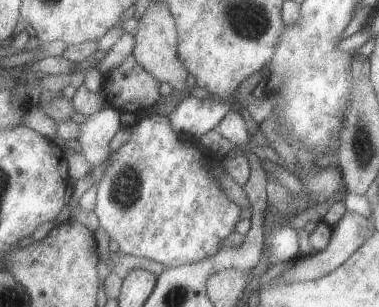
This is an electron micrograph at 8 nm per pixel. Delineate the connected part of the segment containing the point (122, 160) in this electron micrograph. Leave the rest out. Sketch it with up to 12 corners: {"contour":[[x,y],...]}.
{"contour":[[165,115],[107,159],[93,210],[121,252],[205,260],[240,206]]}

